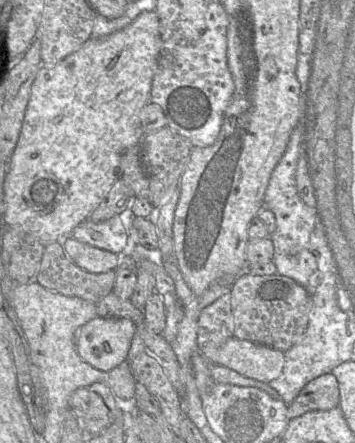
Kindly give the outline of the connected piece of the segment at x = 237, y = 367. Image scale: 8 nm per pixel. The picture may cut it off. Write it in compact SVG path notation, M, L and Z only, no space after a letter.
M232 336L214 353L211 364L268 383L280 376L284 366L284 352Z

